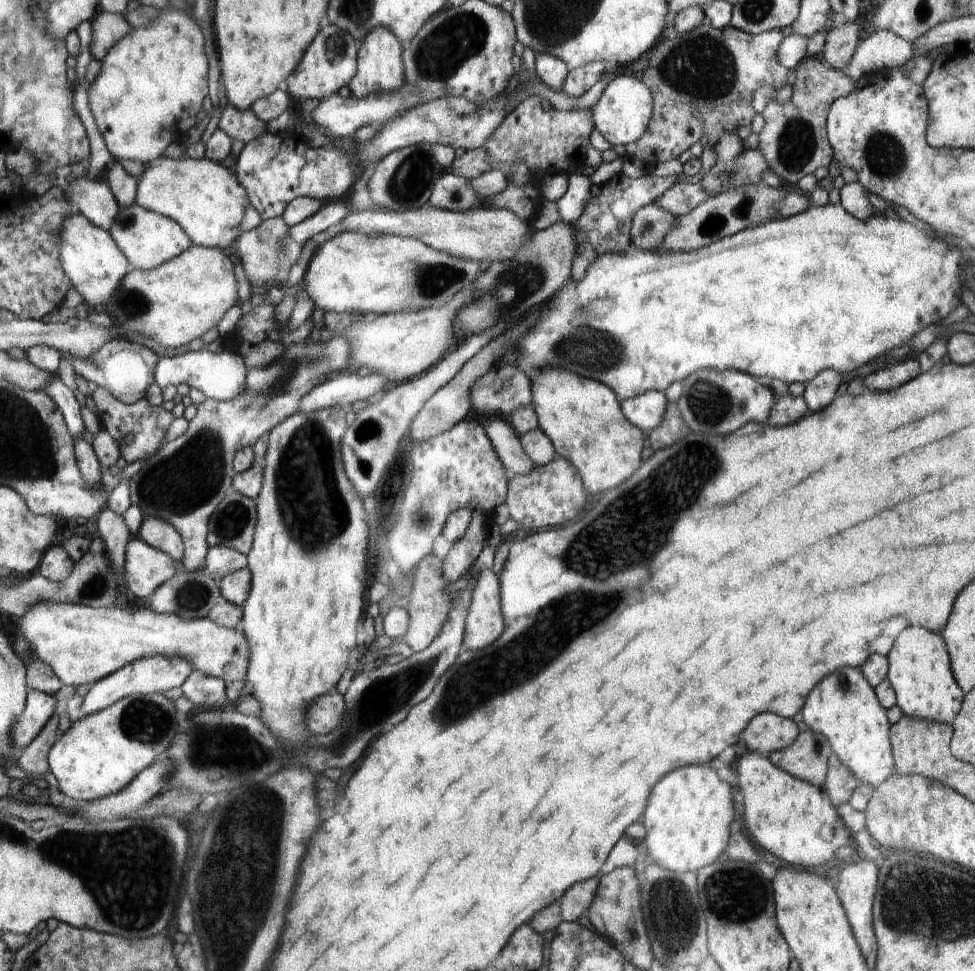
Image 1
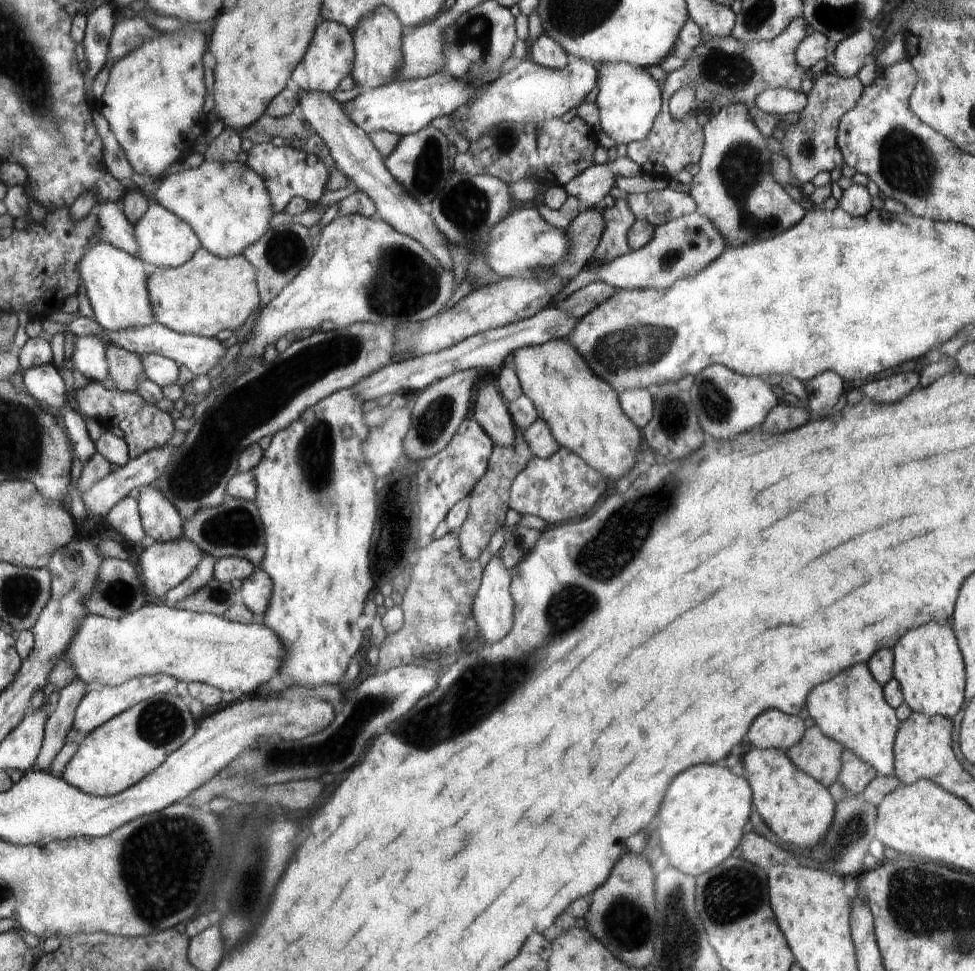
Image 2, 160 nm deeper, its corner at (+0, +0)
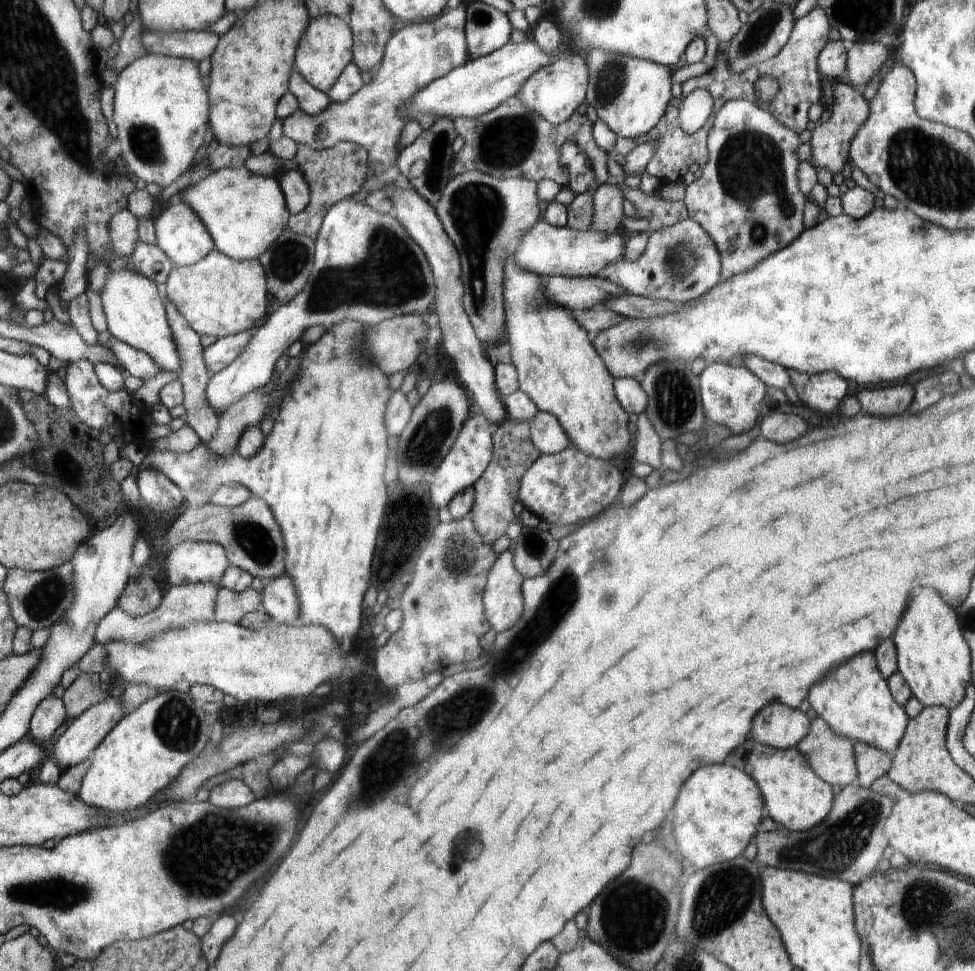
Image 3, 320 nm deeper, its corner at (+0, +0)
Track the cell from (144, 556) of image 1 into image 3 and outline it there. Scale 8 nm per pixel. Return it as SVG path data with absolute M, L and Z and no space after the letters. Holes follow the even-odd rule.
M181 542L162 558L165 574L173 586L188 583L212 584L218 590L223 588L224 573L231 568L227 551L218 543Z

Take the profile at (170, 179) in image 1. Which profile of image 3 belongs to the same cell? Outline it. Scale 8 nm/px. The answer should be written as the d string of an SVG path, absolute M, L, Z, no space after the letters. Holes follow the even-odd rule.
M245 165L237 169L220 169L211 173L208 178L201 179L190 187L178 200L188 203L215 239L215 248L222 254L236 260L258 259L287 228L291 211L287 206L286 195L276 177L259 176L249 171Z

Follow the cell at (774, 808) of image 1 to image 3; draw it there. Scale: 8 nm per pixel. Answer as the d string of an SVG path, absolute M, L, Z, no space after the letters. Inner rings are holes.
M759 742L746 752L746 764L767 803L769 816L778 824L794 832L814 829L831 812L832 788L812 770L808 759L796 748L777 749Z

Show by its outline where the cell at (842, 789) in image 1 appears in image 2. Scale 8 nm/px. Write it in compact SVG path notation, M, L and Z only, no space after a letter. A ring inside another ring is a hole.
M852 752L843 753L842 773L839 780L846 788L848 794L857 795L862 793L878 776L876 769L857 754Z

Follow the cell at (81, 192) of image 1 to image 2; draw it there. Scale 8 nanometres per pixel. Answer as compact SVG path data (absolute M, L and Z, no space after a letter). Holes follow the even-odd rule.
M104 203L96 205L94 212L99 218L102 238L105 242L138 257L136 255L139 254L139 248L135 228L131 222L128 222L121 207L114 203Z

